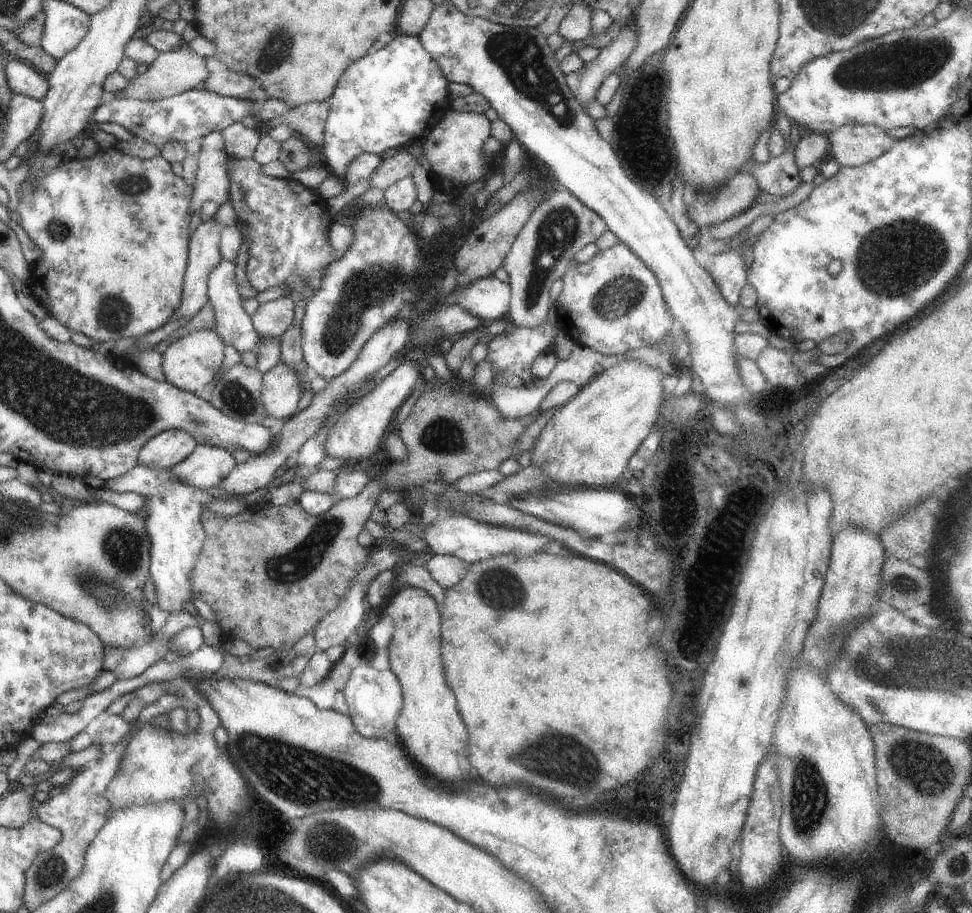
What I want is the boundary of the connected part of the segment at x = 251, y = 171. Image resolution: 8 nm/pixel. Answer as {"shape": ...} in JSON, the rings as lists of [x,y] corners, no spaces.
{"shape":[[[227,156],[225,160],[227,180],[229,180],[229,192],[227,198],[231,208],[235,211],[236,221],[247,232],[247,263],[245,274],[249,286],[261,292],[267,288],[285,288],[294,296],[299,295],[303,302],[311,298],[311,294],[319,288],[323,268],[335,260],[335,256],[341,256],[341,251],[336,251],[327,242],[328,226],[323,224],[324,199],[312,188],[304,188],[295,180],[271,178],[261,174],[259,165],[252,158],[238,159]]]}

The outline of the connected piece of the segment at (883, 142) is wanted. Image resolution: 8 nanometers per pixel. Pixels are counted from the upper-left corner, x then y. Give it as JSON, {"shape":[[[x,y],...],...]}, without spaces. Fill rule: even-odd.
{"shape":[[[867,124],[843,125],[826,135],[826,140],[829,142],[829,156],[831,156],[833,162],[837,162],[841,167],[857,167],[865,164],[865,162],[877,158],[883,152],[887,152],[893,146],[894,141],[885,130]]]}

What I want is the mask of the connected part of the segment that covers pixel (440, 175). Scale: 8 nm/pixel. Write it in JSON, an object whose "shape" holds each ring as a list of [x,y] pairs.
{"shape":[[[450,108],[445,116],[435,124],[429,134],[422,138],[423,166],[431,170],[436,185],[441,180],[451,180],[457,184],[469,184],[481,180],[491,169],[491,159],[483,152],[480,146],[490,135],[490,121],[484,114],[457,112]]]}

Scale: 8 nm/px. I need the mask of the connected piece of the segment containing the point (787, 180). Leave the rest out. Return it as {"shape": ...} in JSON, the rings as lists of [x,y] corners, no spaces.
{"shape":[[[788,147],[783,154],[771,157],[763,164],[745,160],[739,166],[739,173],[743,172],[757,180],[757,186],[762,192],[773,194],[777,199],[791,194],[803,183],[794,163],[794,151]]]}

